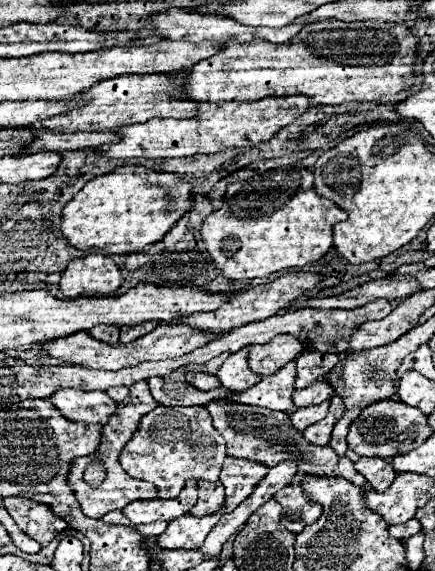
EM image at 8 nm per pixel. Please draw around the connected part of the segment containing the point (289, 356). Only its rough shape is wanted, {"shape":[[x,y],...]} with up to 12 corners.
{"shape":[[292,334],[250,346],[248,364],[274,374],[304,350]]}

